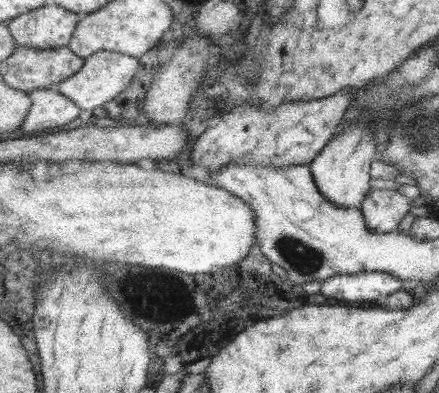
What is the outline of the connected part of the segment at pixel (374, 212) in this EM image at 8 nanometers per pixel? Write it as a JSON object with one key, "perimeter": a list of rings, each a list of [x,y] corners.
{"perimeter":[[[395,189],[373,190],[361,209],[367,225],[377,233],[397,232],[407,215],[418,211],[413,199]]]}

